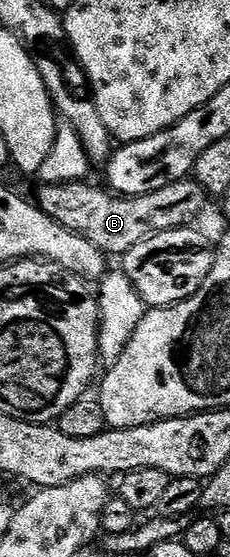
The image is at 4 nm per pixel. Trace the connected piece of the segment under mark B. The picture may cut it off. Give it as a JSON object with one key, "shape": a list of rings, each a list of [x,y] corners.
{"shape":[[[196,180],[172,182],[155,192],[126,198],[114,194],[104,185],[92,186],[92,181],[51,182],[42,185],[35,197],[35,205],[53,222],[63,224],[71,233],[83,236],[95,244],[106,256],[123,256],[135,244],[152,234],[188,227],[201,214],[207,195]]]}

